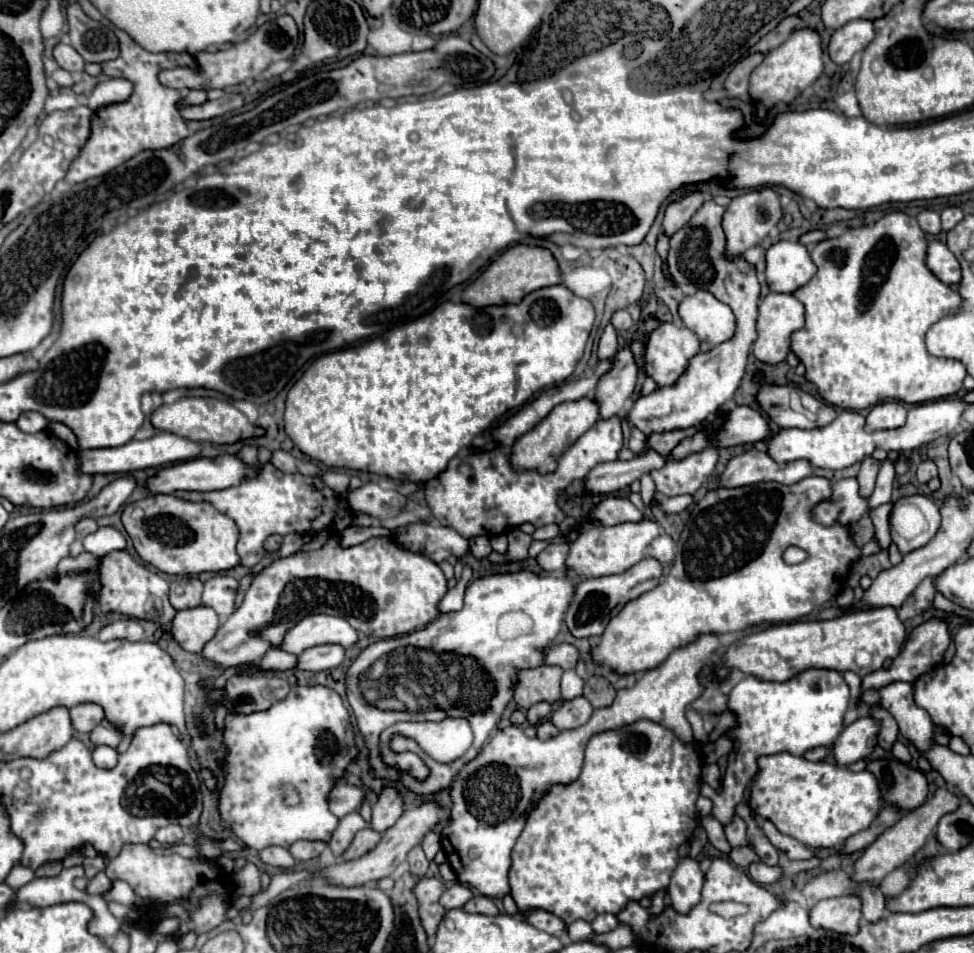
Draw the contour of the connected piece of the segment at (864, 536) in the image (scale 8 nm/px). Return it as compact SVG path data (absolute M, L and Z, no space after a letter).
M867 511L867 515L863 515L863 519L855 525L855 527L851 527L853 529L853 539L855 539L855 543L859 545L859 547L863 547L865 543L869 543L871 539L873 539L873 523L871 523L871 519L869 519L869 511Z

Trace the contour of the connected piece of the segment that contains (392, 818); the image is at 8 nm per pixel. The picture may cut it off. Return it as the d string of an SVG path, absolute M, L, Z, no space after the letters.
M393 785L383 787L379 793L379 801L373 805L371 827L375 827L375 831L383 833L391 825L395 825L401 815L403 815L403 799L399 795L399 789Z

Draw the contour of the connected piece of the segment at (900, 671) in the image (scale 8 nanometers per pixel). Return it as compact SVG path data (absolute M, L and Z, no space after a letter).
M941 619L925 621L923 625L919 625L911 631L903 651L899 653L897 659L893 659L889 669L879 669L879 671L873 671L871 675L863 677L863 691L865 689L881 689L881 687L885 687L887 683L893 683L893 681L911 681L911 683L917 681L923 673L931 671L933 667L937 667L943 661L943 655L945 655L949 643L951 643L951 637L949 637L947 625Z

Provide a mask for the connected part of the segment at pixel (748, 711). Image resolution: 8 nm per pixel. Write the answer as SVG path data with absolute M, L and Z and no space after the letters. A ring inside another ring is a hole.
M809 669L785 683L763 681L749 675L733 687L727 707L739 717L739 725L729 733L729 737L739 739L739 751L737 757L729 759L723 789L713 797L713 815L721 825L729 825L735 817L735 807L743 799L745 785L759 773L757 759L761 755L783 751L803 755L809 749L833 745L843 731L843 715L849 707L849 687L841 673L827 669Z

